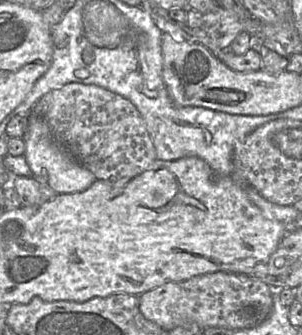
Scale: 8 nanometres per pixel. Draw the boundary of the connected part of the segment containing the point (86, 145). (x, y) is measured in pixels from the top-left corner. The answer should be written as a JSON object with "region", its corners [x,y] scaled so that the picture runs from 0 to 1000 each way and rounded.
{"region":[[[219,251],[139,287],[106,334],[149,358],[179,418],[325,537],[444,531],[520,475],[507,421],[454,322],[424,296],[338,260]]]}

